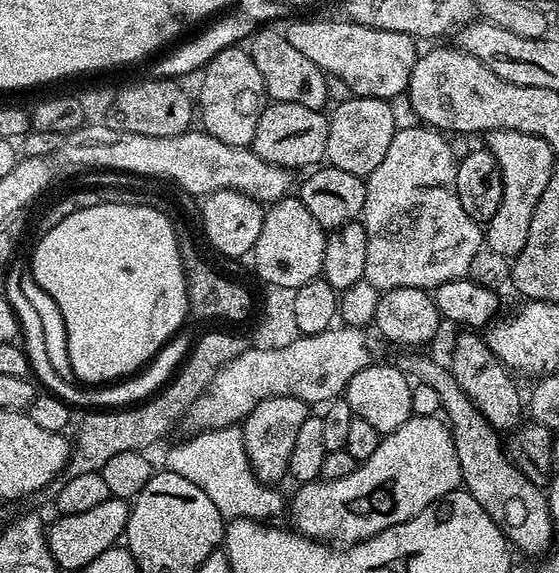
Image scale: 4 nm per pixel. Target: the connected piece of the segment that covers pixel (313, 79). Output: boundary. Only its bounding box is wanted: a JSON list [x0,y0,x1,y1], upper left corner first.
[249,27,327,110]

